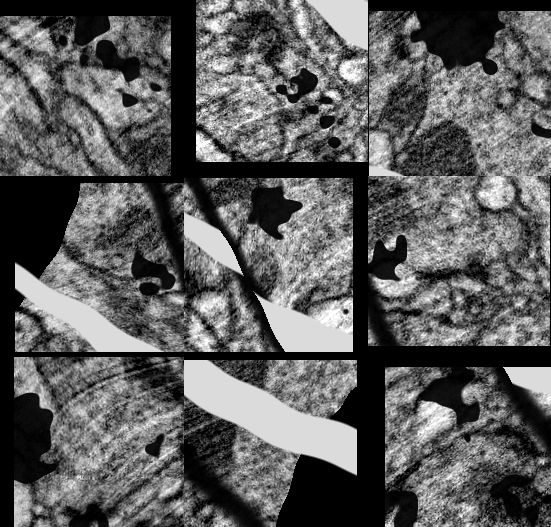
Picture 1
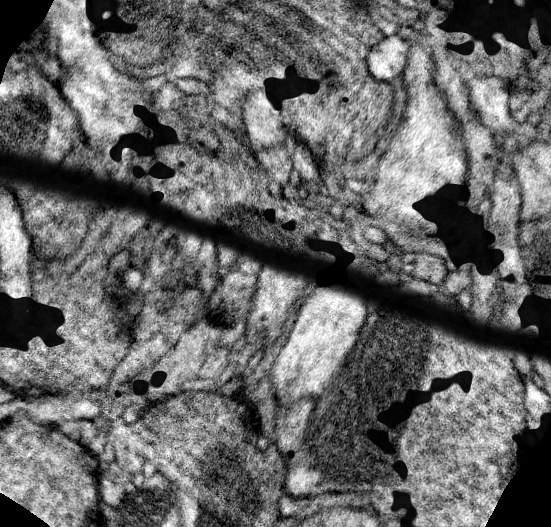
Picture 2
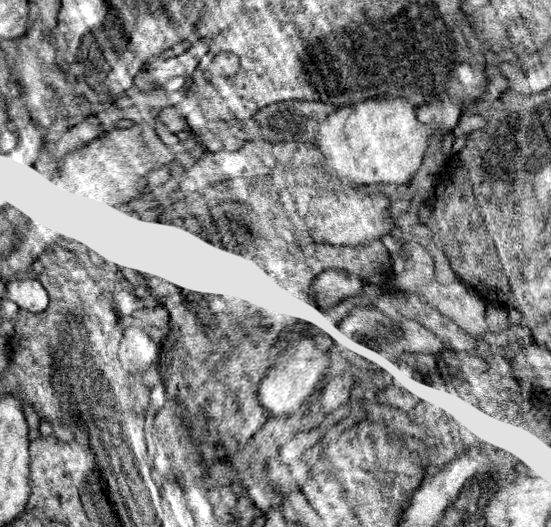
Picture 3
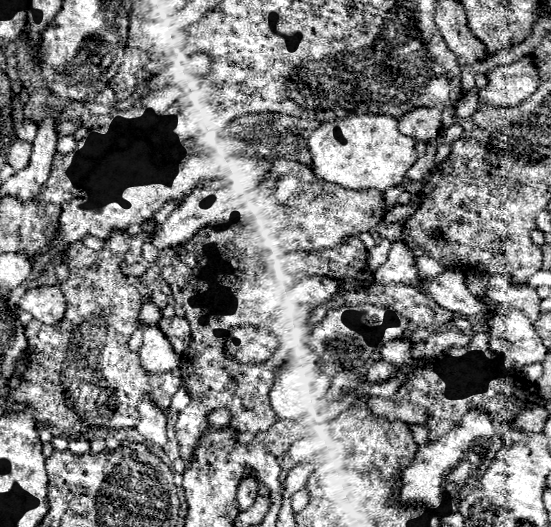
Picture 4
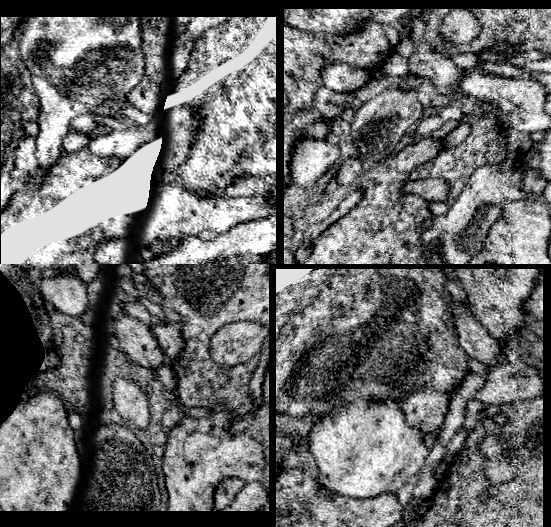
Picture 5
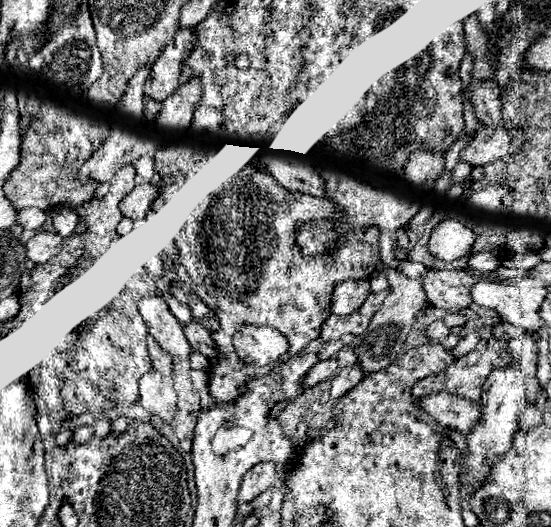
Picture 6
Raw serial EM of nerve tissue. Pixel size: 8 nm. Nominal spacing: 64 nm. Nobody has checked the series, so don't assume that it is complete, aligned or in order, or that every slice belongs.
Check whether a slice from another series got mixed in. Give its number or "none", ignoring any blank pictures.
none

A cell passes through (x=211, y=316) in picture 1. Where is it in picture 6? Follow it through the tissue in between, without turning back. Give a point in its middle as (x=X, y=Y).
(x=350, y=296)

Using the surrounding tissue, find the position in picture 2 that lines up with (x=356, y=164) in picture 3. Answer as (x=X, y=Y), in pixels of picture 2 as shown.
(x=316, y=315)

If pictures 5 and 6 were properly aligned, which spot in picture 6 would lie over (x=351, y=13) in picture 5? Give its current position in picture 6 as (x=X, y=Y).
(x=353, y=224)

